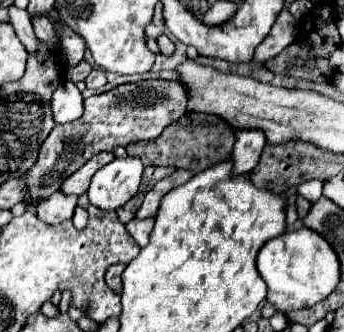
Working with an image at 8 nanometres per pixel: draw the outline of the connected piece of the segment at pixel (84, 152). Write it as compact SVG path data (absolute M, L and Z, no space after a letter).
M144 80L140 84L122 84L110 92L86 98L84 114L70 124L54 126L50 136L42 142L34 168L24 174L28 188L24 202L30 206L34 202L50 198L50 194L58 192L60 184L70 174L74 174L74 170L78 170L102 150L114 152L114 148L128 146L130 142L158 138L166 126L186 114L186 102L186 88L178 80Z

